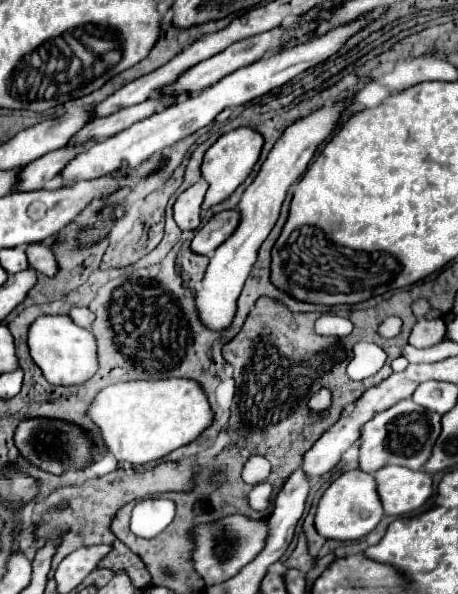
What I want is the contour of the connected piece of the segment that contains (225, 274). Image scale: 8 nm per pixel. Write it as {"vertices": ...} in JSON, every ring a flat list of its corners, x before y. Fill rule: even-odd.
{"vertices":[[340,100,334,106,328,108,320,108,316,112,312,112,310,116,294,122,292,126,286,128,286,132,282,134,282,138,276,142,276,146,270,150,266,162,262,164,258,176,254,178,254,182,246,188,240,204,238,204,238,212,240,212,240,224,234,230,234,234,222,244,218,246,218,250,214,252,214,256,210,258,210,264,206,268,206,274,200,282,200,288,196,292,196,310,198,310,198,318,200,322,208,328,208,330,226,330,236,314,236,300,242,292,242,286,256,262,256,254,258,248,262,246,262,242,268,238,270,230,274,228,278,216,280,216,280,208,282,202,286,198,288,188,304,174,308,162,312,160,316,148,334,132,336,120,340,116,340,110,346,108,350,100]]}

